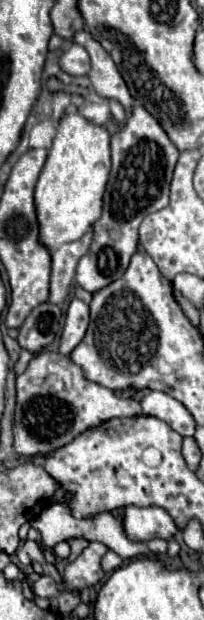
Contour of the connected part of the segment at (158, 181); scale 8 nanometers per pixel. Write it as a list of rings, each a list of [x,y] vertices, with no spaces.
[[[136,105],[122,129],[112,135],[110,147],[112,171],[108,181],[110,189],[106,189],[104,195],[104,211],[94,225],[90,251],[80,259],[76,269],[76,283],[90,293],[100,291],[124,275],[128,261],[138,247],[138,225],[146,215],[168,205],[170,181],[180,155],[158,119],[154,119],[142,105]]]

